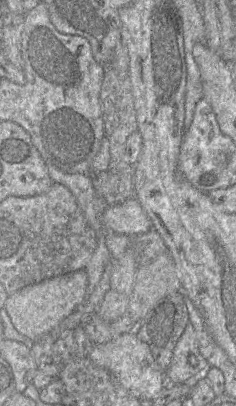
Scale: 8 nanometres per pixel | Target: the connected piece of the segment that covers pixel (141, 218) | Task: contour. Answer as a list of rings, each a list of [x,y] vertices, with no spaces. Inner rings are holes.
[[[134,197],[109,205],[102,212],[100,219],[107,232],[136,236],[152,230],[151,221]]]

